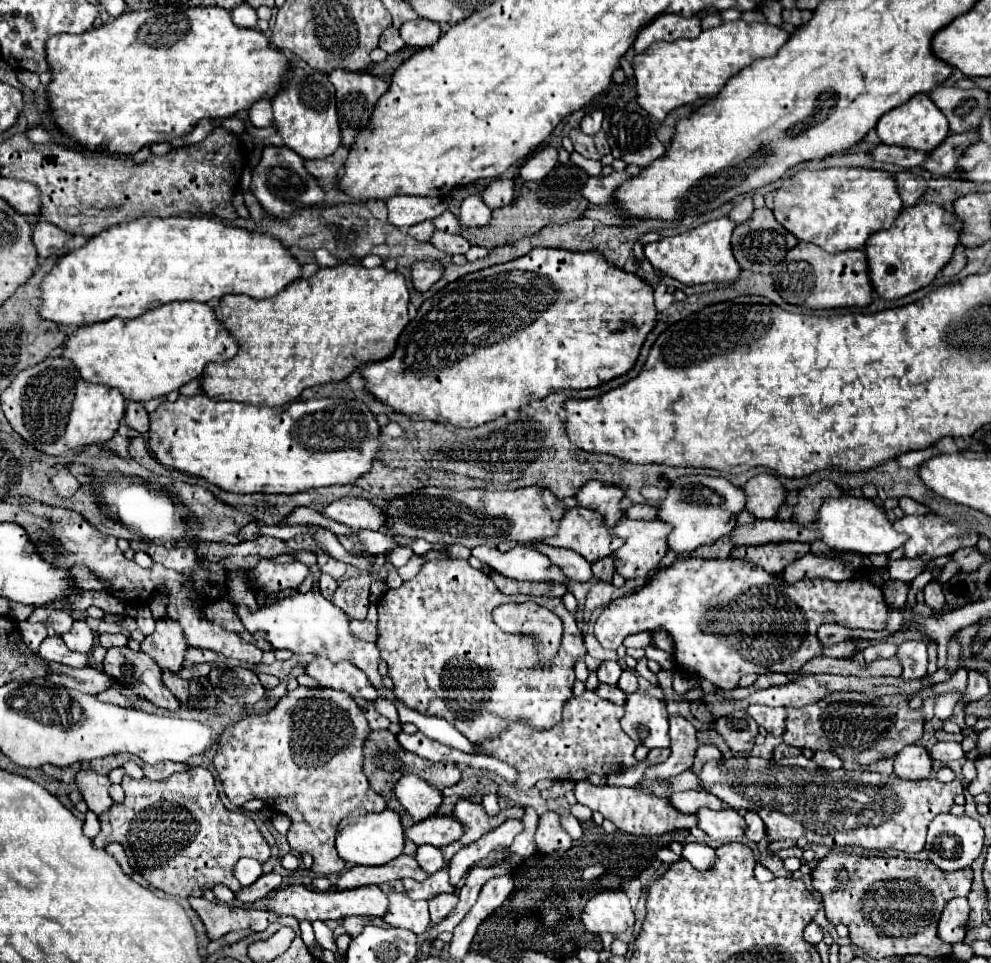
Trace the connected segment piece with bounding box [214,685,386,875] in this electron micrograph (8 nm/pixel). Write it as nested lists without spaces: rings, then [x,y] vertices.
[[[300,685],[296,691],[286,693],[266,715],[248,715],[234,727],[226,729],[220,735],[220,749],[214,757],[214,767],[232,805],[242,807],[250,799],[262,799],[272,809],[288,815],[292,821],[288,839],[292,851],[298,855],[310,853],[314,859],[310,869],[314,873],[334,875],[346,867],[334,847],[338,823],[348,815],[378,813],[386,809],[386,799],[370,789],[362,769],[368,733],[368,721],[352,697],[326,687]]]

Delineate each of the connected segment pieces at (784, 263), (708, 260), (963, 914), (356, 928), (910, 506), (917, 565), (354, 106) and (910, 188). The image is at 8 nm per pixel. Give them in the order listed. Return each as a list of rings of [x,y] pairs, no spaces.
[[[800,241],[772,271],[774,285],[786,303],[806,305],[812,309],[832,307],[864,307],[872,301],[872,283],[868,275],[868,257],[864,249],[844,251],[838,255],[826,253],[814,243]]]
[[[720,217],[716,221],[708,221],[696,229],[690,229],[686,233],[664,237],[656,243],[648,243],[644,247],[646,259],[652,263],[652,267],[660,269],[664,275],[684,283],[684,285],[698,285],[698,283],[724,283],[724,281],[736,281],[740,277],[740,265],[734,261],[730,239],[736,223],[732,223],[728,217]]]
[[[956,897],[954,901],[948,901],[938,921],[938,937],[950,945],[964,941],[966,937],[964,923],[968,915],[970,915],[970,907],[964,897]]]
[[[348,917],[348,919],[342,921],[342,927],[344,927],[344,931],[346,931],[350,937],[356,937],[366,923],[370,923],[370,925],[380,925],[382,921],[376,919],[376,917]]]
[[[900,497],[900,509],[906,513],[906,515],[926,515],[928,509],[920,503],[916,503],[914,499],[910,497]]]
[[[898,559],[898,561],[894,561],[894,563],[888,563],[886,575],[888,575],[888,579],[910,583],[922,569],[924,569],[924,563],[918,561],[918,559],[912,559],[912,561],[908,561],[908,559]]]
[[[342,69],[330,73],[330,83],[336,87],[342,145],[350,149],[358,133],[368,125],[374,105],[388,91],[388,85],[380,77],[346,73]]]
[[[910,171],[894,173],[894,179],[896,179],[896,185],[898,185],[900,197],[904,201],[904,207],[916,205],[922,199],[922,195],[926,193],[926,189],[928,189],[928,181],[914,175],[914,173],[910,173]]]

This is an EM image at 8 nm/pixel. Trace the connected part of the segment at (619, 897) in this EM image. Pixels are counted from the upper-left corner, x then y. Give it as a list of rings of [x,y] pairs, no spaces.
[[[604,891],[586,903],[582,923],[590,933],[620,935],[634,925],[634,913],[622,891]]]

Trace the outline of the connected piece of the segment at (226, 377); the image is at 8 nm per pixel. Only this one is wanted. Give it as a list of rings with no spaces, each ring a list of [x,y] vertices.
[[[338,263],[334,267],[322,267],[318,269],[314,275],[310,277],[302,277],[292,281],[290,285],[286,285],[286,289],[282,289],[278,295],[270,297],[270,299],[250,299],[248,295],[226,295],[220,299],[218,307],[216,307],[216,317],[224,323],[224,327],[238,339],[240,343],[240,351],[236,353],[234,359],[224,361],[224,363],[210,363],[204,369],[202,375],[202,391],[214,399],[214,401],[240,401],[240,403],[252,403],[252,405],[268,405],[268,407],[276,407],[276,405],[286,405],[292,403],[296,397],[300,397],[300,393],[306,387],[316,387],[316,385],[324,385],[324,383],[332,383],[332,381],[342,381],[344,377],[348,377],[350,373],[354,373],[358,367],[370,363],[370,361],[378,361],[378,359],[386,359],[386,355],[390,355],[396,347],[396,339],[402,333],[402,329],[408,325],[408,285],[406,279],[400,271],[388,271],[386,267],[374,267],[374,269],[366,269],[362,263]]]

